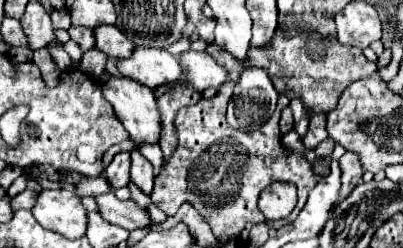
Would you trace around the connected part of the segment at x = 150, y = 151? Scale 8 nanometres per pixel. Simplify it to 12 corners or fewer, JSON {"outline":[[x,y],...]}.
{"outline":[[158,144],[140,146],[140,154],[156,166],[162,166],[162,150]]}

